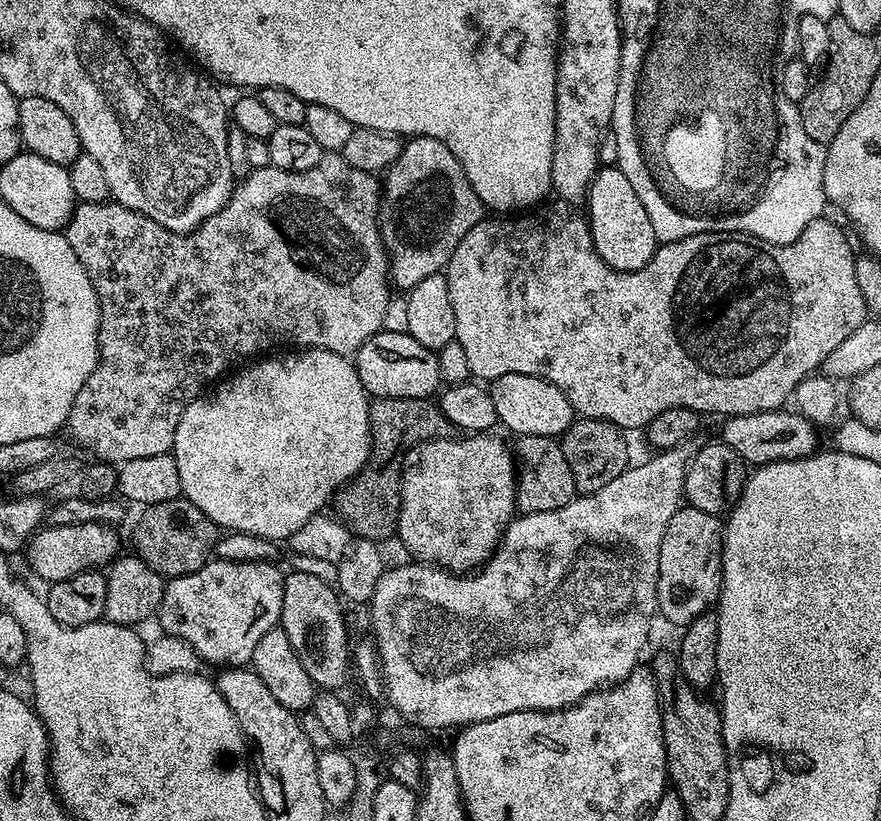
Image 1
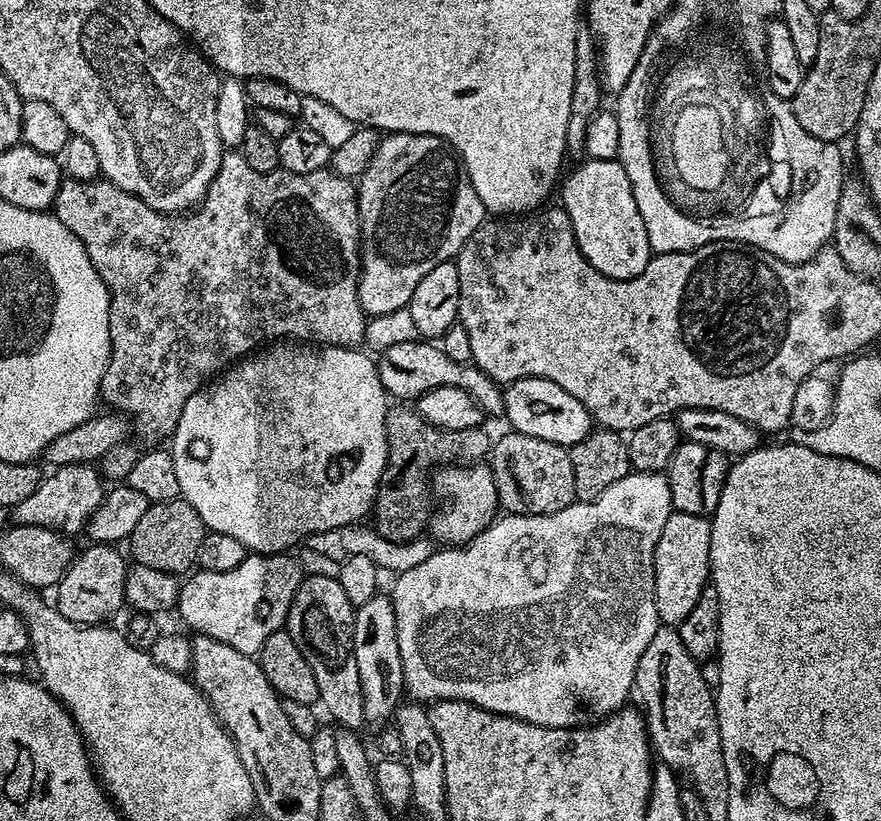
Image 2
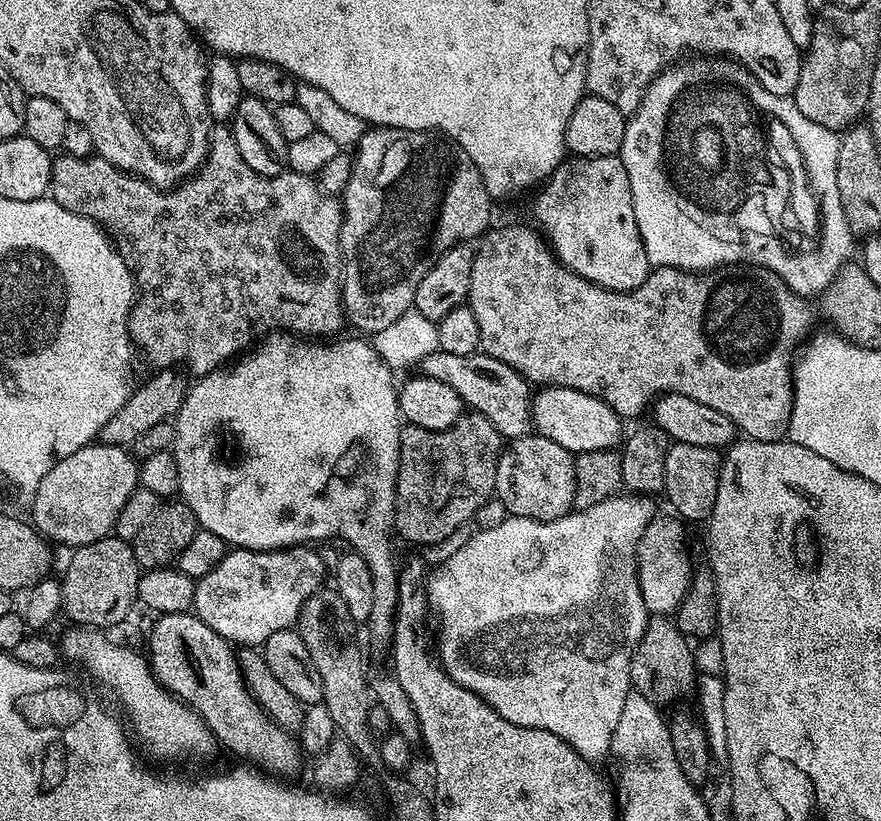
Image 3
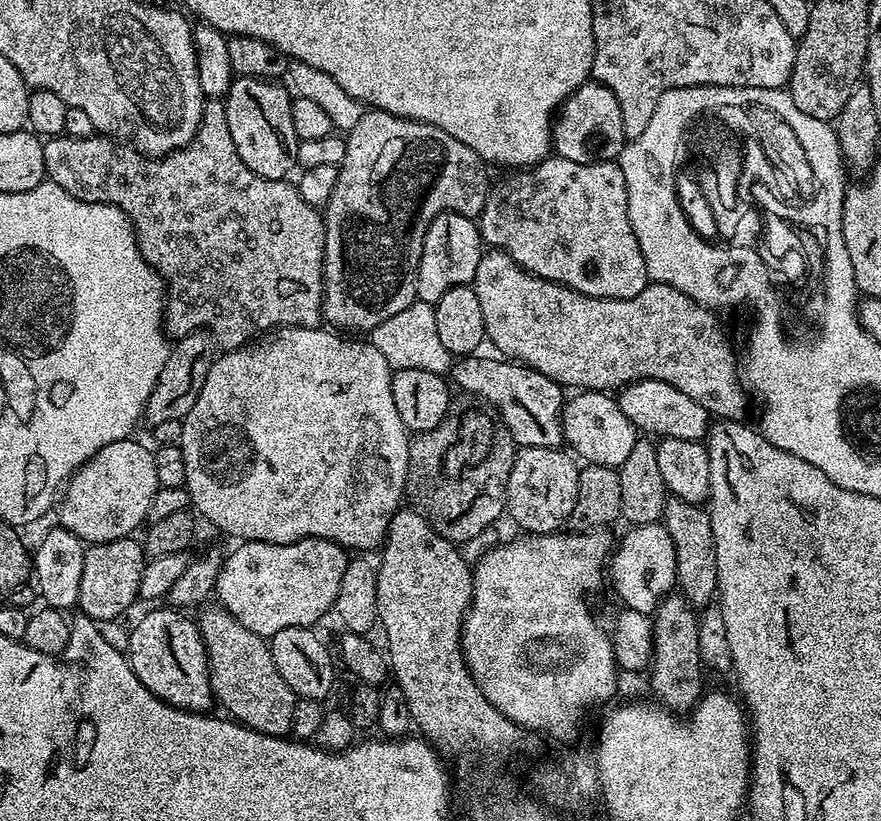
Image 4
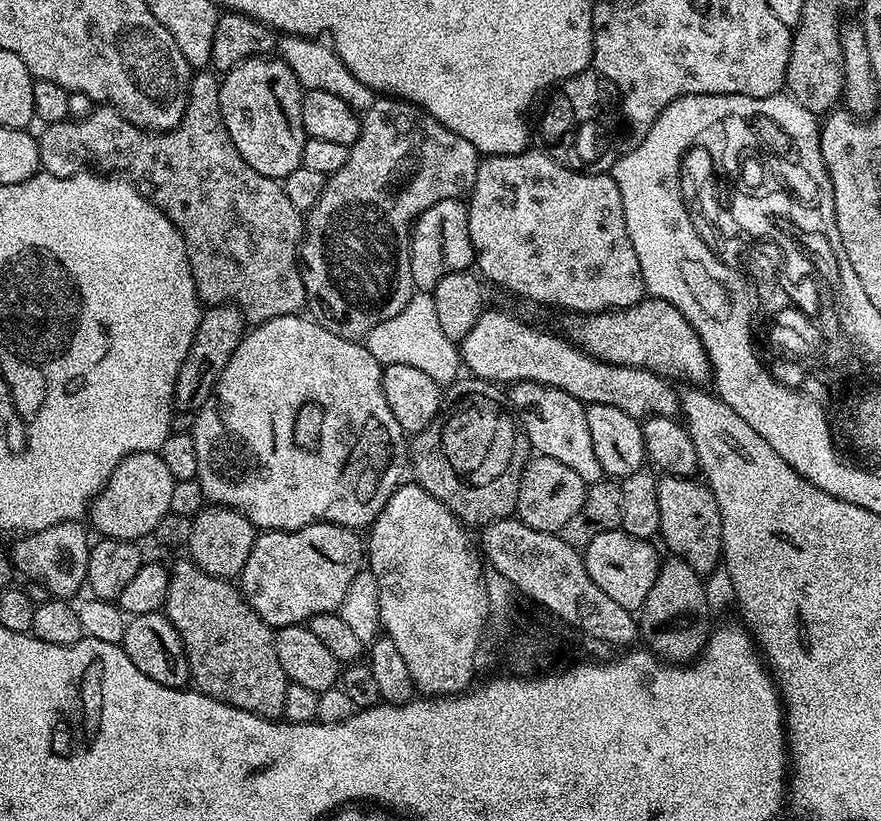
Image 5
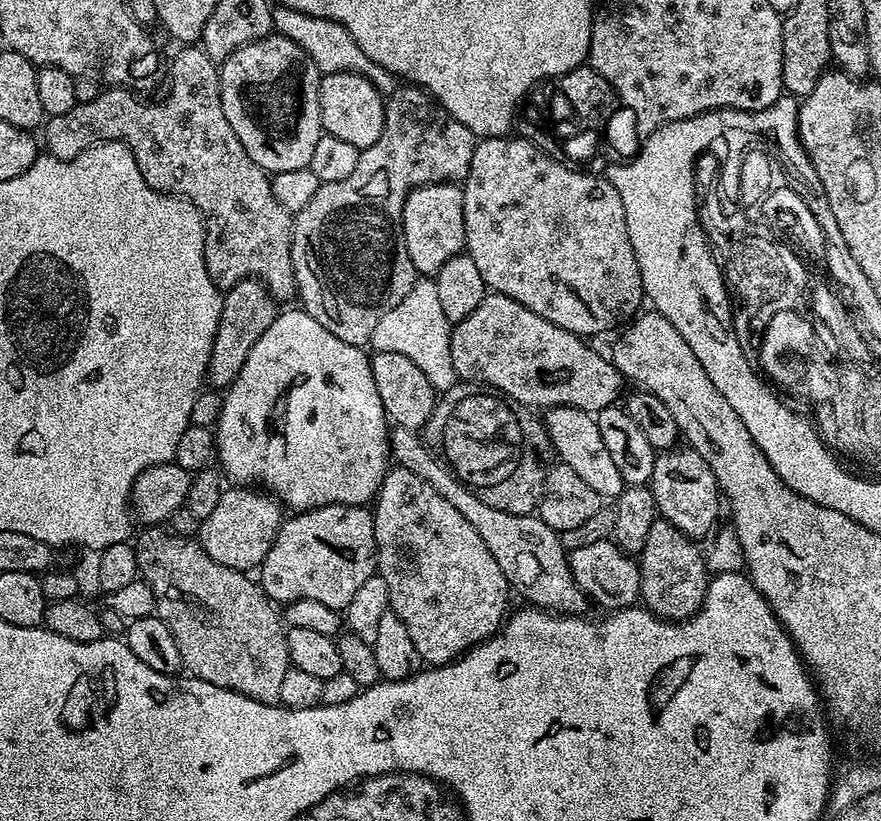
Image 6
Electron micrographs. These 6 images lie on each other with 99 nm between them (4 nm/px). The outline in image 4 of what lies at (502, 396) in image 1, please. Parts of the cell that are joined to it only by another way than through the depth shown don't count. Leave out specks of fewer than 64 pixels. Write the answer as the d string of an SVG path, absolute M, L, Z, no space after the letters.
M580 390L573 396L576 397L573 400L571 397L560 413L560 425L564 428L567 447L581 461L619 470L630 450L634 450L638 429L630 422L630 418L626 418L626 414L622 414L619 399L615 395Z

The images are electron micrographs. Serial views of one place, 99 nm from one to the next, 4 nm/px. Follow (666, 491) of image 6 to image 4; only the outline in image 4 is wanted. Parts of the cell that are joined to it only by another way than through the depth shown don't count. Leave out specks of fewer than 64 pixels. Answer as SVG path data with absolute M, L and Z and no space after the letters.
M675 498L664 501L664 529L670 534L676 555L676 588L693 609L703 610L713 603L718 586L718 558L714 554L714 530L707 511L701 505Z

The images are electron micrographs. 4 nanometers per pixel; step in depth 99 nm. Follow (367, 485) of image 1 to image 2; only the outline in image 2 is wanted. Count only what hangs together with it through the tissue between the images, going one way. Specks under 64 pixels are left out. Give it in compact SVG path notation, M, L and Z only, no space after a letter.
M392 406L388 409L386 418L386 436L388 450L388 465L384 470L384 480L377 489L376 503L373 504L372 522L380 536L394 543L408 543L419 537L427 529L430 519L430 477L437 466L467 466L480 462L489 455L490 436L484 433L483 427L470 430L442 431L433 424L427 424L419 412L412 406Z

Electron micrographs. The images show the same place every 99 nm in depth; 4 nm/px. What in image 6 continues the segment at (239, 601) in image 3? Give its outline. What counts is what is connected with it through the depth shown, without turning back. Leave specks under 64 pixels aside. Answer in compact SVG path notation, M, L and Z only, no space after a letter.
M361 505L322 506L306 514L292 514L261 562L258 584L264 595L283 606L308 596L322 606L347 606L366 578L377 575L372 517Z

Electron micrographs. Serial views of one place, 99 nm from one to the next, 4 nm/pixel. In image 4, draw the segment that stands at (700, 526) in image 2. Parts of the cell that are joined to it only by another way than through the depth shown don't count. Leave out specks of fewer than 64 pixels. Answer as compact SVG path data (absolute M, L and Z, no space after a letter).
M663 523L641 524L633 527L620 540L620 545L615 545L610 556L610 584L616 587L620 595L621 605L630 610L638 610L645 614L655 613L660 601L676 588L676 555L674 544L670 542L670 534L664 529Z

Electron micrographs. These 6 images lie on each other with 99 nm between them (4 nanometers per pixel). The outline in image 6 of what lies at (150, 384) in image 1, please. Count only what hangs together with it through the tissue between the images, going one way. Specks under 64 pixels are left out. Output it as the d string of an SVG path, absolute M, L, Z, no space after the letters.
M184 46L179 49L180 53L172 60L172 65L168 68L168 93L161 100L152 100L147 104L143 100L143 95L137 94L133 89L123 86L105 87L99 94L98 98L94 98L94 102L86 102L85 104L76 104L74 110L66 110L66 114L58 114L57 116L49 116L42 125L42 133L44 132L44 140L42 136L42 144L46 147L47 155L58 158L59 160L69 160L86 151L91 145L97 141L119 140L120 143L126 145L134 154L134 162L138 162L138 170L142 170L142 178L146 178L146 182L154 190L166 192L169 196L182 196L194 205L200 211L200 215L204 218L204 258L206 260L206 270L210 278L222 290L227 290L236 285L240 280L249 278L261 283L268 289L269 294L277 302L284 302L297 295L296 279L294 278L294 266L292 265L292 221L293 213L288 212L278 202L278 198L274 198L274 190L272 189L272 181L269 173L263 168L258 167L250 158L250 154L246 154L246 150L242 150L242 142L238 142L238 134L234 134L234 130L230 130L230 122L226 122L226 114L222 114L222 94L220 93L220 69L219 67L204 53L203 47L200 46Z

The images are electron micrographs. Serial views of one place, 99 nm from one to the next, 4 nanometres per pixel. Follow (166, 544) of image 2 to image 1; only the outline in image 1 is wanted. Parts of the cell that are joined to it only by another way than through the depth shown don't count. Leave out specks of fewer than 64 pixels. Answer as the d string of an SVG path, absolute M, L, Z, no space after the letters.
M182 496L149 504L134 528L134 554L165 579L180 579L209 563L219 540L219 527L198 506Z

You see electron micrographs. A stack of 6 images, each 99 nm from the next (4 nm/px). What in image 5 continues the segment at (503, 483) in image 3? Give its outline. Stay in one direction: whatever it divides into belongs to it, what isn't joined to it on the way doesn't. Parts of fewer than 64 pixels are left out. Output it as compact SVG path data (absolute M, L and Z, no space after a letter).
M539 454L531 458L533 460L523 465L520 474L515 515L534 530L558 534L566 526L566 522L570 522L570 518L574 518L582 510L589 485L563 462Z

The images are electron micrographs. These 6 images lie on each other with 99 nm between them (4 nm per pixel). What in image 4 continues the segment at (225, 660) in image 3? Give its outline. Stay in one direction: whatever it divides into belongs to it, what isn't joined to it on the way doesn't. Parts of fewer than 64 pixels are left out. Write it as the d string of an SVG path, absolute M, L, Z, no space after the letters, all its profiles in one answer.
M156 606L136 624L128 636L128 665L138 674L138 682L159 700L188 712L207 713L214 704L208 651L195 619L171 606Z

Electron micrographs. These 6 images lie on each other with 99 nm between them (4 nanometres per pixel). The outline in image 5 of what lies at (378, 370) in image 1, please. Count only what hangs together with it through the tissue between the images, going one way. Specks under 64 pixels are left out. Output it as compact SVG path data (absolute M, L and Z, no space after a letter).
M522 382L511 385L507 389L508 400L519 431L532 443L532 452L549 456L564 465L570 466L585 484L591 486L605 479L605 472L594 454L594 442L590 438L588 410L566 390L558 390L554 386Z

